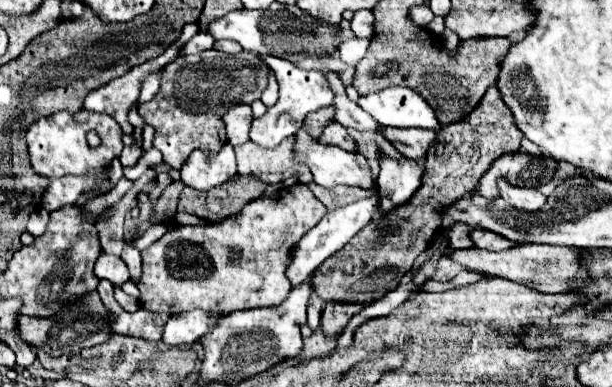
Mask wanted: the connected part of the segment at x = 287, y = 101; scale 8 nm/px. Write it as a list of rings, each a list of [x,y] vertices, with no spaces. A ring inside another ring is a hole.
[[[262,55],[265,63],[269,65],[269,69],[275,73],[277,83],[279,83],[279,99],[273,107],[267,109],[265,115],[255,117],[253,119],[253,127],[251,127],[251,141],[255,141],[257,145],[263,147],[277,147],[283,139],[295,135],[297,125],[295,123],[303,123],[303,119],[307,117],[307,113],[321,109],[321,107],[329,107],[333,105],[333,91],[329,87],[327,77],[321,71],[315,69],[303,69],[297,67],[291,61],[285,59],[277,59],[271,55]]]

